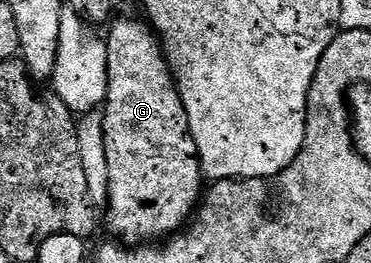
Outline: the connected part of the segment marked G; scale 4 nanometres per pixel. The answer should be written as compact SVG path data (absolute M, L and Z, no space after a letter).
M119 17L108 26L109 37L105 41L109 68L109 86L103 104L110 179L107 210L109 229L117 236L114 238L120 239L126 246L141 247L176 234L194 216L203 197L203 174L195 139L189 130L187 111L173 81L165 52L161 50L161 42L144 20Z

